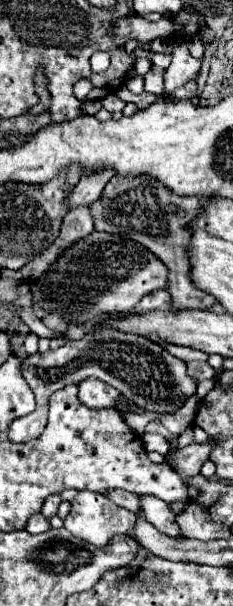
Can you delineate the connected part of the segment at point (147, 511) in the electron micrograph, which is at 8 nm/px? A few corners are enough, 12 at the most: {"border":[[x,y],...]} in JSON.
{"border":[[139,495],[141,515],[165,535],[181,537],[175,513],[153,495]]}

